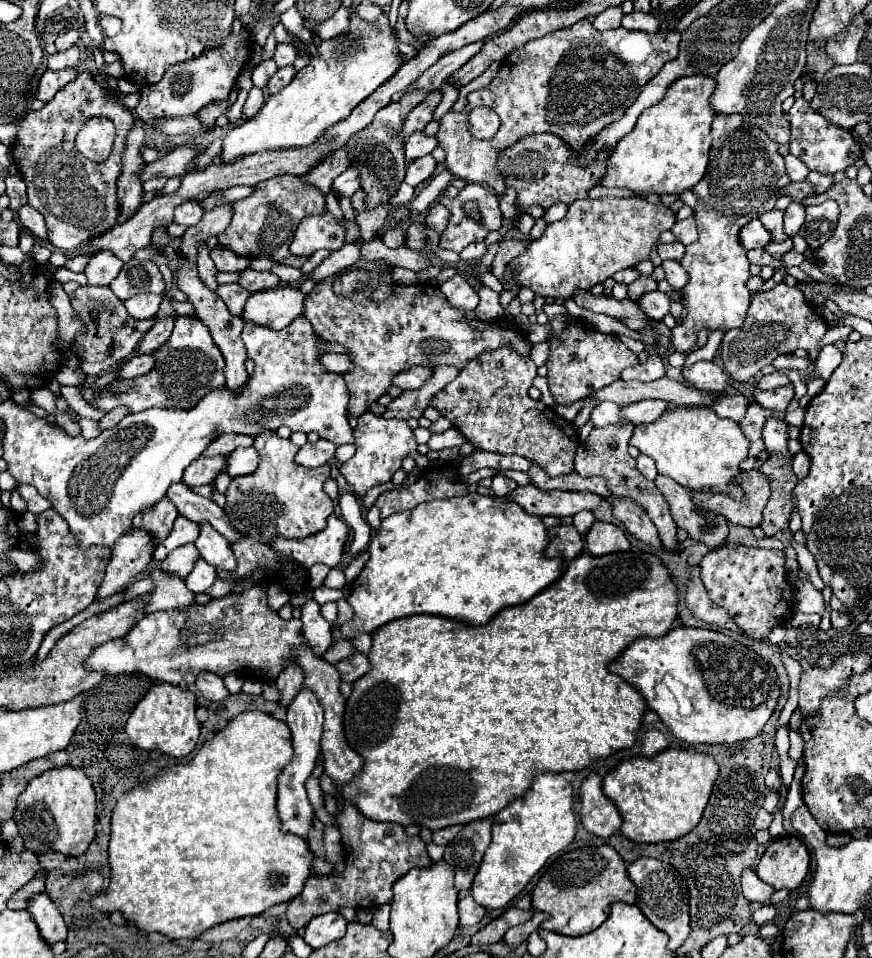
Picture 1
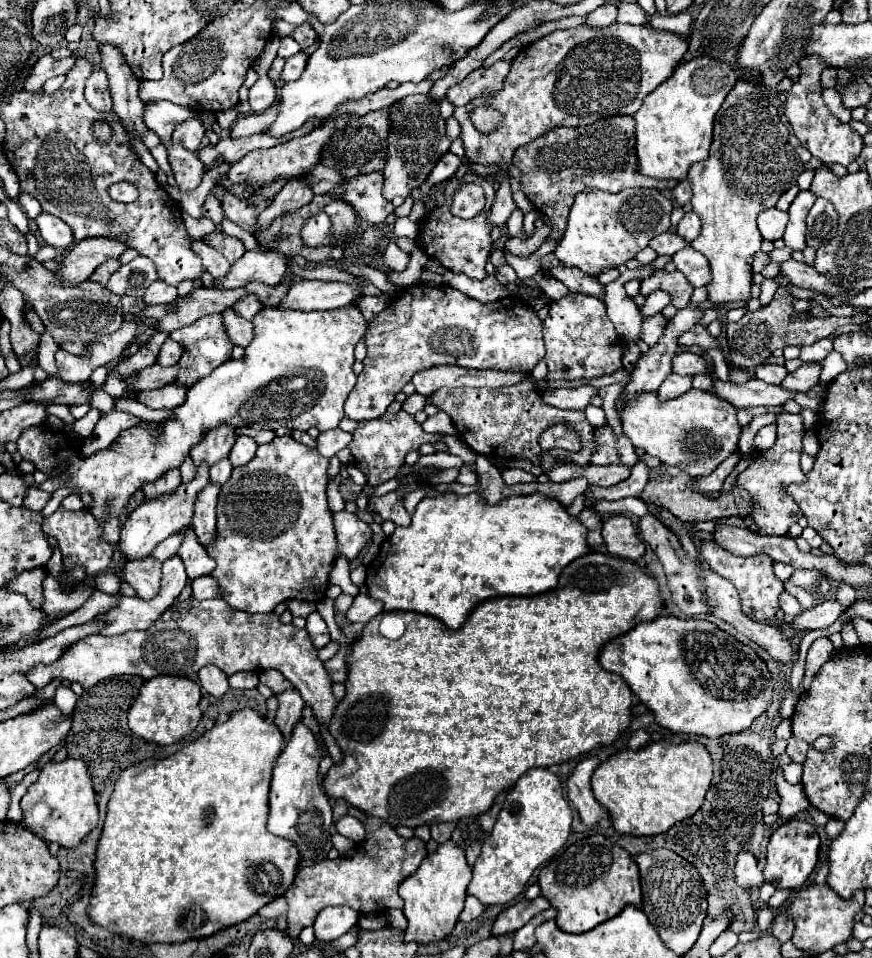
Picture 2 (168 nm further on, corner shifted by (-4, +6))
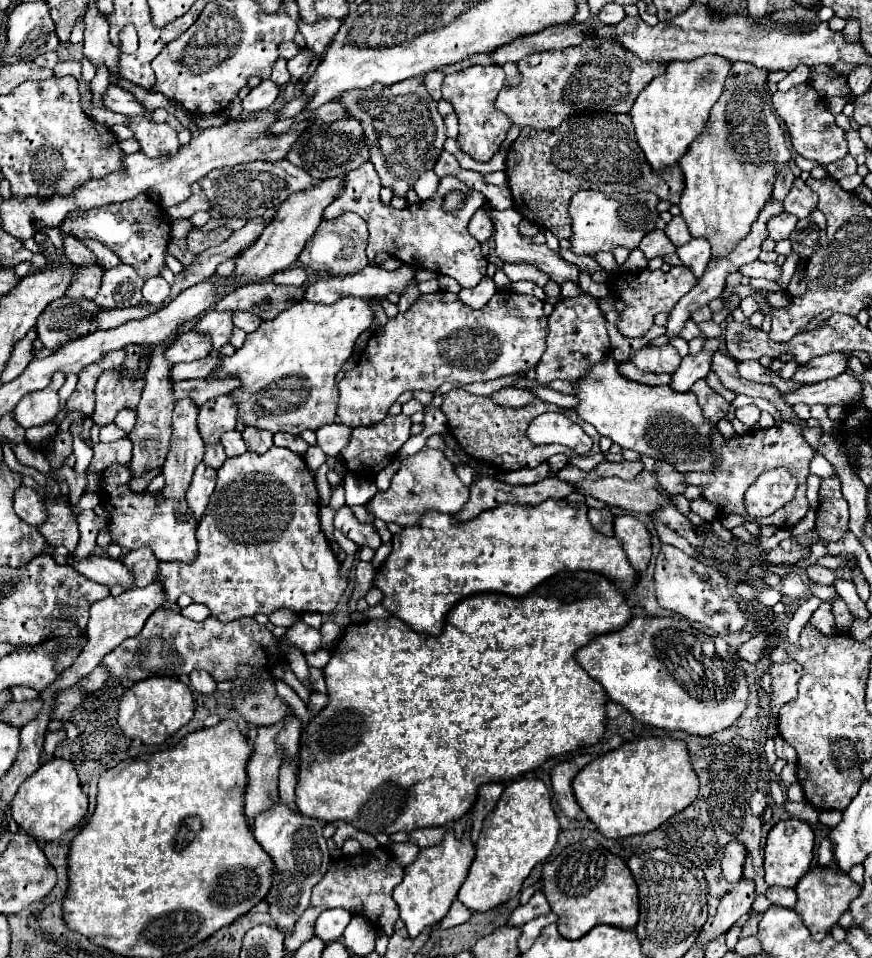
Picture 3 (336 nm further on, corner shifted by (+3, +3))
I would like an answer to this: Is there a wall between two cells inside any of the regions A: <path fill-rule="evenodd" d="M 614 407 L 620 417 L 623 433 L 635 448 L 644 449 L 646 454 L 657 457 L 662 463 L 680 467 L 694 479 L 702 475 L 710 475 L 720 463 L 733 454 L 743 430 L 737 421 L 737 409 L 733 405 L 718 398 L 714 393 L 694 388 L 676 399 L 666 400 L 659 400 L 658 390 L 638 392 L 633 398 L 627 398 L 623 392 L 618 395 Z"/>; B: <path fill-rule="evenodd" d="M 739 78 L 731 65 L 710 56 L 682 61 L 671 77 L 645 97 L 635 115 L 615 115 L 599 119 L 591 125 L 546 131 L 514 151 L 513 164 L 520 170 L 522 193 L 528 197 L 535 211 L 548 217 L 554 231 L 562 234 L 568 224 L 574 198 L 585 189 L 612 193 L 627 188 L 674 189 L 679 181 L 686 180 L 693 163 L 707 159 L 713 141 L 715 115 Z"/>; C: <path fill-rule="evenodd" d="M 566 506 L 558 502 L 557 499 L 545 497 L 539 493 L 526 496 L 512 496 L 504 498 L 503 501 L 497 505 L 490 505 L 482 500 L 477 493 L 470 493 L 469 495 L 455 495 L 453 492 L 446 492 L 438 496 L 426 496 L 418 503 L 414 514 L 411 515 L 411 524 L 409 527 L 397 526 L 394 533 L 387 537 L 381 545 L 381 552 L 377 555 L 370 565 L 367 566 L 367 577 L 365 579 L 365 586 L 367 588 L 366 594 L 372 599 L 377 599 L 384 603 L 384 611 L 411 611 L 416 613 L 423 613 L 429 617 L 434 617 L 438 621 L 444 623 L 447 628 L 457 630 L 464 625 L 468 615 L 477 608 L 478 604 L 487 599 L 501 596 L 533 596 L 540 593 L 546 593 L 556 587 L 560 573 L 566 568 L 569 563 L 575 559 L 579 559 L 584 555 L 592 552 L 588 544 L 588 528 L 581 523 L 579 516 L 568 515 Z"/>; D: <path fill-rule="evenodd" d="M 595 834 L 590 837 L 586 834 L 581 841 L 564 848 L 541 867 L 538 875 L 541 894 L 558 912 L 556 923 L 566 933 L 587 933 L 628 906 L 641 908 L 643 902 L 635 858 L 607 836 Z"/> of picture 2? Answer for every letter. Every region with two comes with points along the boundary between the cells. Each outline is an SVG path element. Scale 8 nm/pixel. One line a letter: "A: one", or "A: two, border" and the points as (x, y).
A: one
B: two, border (633, 116), (638, 170), (654, 178), (673, 178), (678, 181)
C: one
D: one

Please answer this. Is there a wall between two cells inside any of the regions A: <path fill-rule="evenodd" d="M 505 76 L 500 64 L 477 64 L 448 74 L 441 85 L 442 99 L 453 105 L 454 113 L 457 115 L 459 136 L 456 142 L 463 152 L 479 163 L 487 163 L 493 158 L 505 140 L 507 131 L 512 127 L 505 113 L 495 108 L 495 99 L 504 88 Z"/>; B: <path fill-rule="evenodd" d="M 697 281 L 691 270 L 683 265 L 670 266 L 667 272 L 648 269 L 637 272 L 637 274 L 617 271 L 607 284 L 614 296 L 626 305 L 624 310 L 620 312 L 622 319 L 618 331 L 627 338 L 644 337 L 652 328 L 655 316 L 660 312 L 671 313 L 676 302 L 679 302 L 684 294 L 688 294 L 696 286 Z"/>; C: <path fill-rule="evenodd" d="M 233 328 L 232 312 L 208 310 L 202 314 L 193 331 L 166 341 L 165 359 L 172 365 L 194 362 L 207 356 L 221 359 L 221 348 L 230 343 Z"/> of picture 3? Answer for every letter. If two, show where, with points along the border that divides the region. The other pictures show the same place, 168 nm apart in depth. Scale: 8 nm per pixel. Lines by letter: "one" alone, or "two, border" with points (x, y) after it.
A: one
B: one
C: two, border (193, 331), (202, 332), (209, 339), (210, 349), (207, 355)

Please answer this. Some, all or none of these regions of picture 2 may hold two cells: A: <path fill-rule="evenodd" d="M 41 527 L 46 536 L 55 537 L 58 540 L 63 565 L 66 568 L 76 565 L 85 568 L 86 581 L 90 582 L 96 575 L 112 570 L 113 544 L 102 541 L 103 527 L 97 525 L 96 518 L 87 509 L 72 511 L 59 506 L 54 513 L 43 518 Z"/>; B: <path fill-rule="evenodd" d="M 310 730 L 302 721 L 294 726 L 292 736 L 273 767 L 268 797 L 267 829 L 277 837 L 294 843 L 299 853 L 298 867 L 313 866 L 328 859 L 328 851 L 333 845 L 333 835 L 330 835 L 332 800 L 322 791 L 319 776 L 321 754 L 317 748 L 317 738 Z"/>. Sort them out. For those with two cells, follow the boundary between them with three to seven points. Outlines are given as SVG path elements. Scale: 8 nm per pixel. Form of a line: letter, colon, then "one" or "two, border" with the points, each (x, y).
A: one
B: one

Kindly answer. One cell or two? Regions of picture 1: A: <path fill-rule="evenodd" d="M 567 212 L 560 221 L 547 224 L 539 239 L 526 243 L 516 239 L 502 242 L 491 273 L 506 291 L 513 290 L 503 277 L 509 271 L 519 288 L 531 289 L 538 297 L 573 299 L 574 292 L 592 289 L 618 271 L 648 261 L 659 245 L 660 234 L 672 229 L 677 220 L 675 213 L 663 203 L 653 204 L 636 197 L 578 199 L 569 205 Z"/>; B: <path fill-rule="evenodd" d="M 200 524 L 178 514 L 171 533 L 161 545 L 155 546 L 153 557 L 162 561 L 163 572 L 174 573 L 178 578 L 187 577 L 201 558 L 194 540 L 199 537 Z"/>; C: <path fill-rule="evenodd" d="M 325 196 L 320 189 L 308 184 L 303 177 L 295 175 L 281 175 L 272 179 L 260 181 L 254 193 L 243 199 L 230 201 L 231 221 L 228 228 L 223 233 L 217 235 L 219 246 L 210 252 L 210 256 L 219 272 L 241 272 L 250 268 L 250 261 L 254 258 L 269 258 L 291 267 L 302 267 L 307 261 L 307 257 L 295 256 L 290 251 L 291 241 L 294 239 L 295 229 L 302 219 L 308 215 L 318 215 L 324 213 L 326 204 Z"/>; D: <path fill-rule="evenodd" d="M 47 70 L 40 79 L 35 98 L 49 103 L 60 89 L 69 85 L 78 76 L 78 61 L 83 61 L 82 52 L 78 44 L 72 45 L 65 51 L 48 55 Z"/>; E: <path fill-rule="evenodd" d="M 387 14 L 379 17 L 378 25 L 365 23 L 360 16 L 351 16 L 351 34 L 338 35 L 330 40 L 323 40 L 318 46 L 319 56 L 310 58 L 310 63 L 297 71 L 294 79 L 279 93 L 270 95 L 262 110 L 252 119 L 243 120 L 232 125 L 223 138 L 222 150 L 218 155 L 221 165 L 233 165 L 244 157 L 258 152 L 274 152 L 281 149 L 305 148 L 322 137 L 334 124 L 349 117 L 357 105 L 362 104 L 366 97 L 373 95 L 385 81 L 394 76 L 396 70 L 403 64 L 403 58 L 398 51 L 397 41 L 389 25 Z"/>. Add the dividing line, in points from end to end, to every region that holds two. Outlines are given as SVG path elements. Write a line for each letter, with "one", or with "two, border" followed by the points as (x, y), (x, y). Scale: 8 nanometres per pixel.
A: two, border (530, 241), (527, 247), (506, 265), (507, 270)
B: two, border (192, 542), (177, 546), (162, 561)
C: two, border (219, 246), (235, 252), (251, 259)
D: two, border (77, 68), (62, 68), (47, 69)
E: one

